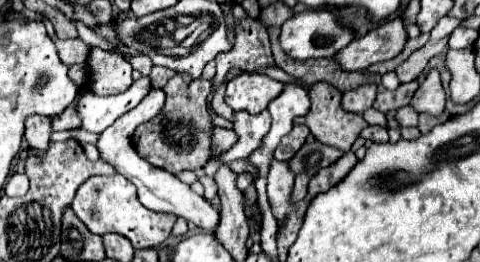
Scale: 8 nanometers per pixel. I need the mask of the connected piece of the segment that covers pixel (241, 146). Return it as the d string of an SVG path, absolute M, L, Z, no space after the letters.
M263 111L259 115L247 115L235 113L233 121L235 133L239 135L239 141L223 155L223 163L231 163L235 159L247 159L263 141L263 137L271 129L271 115L269 111Z

